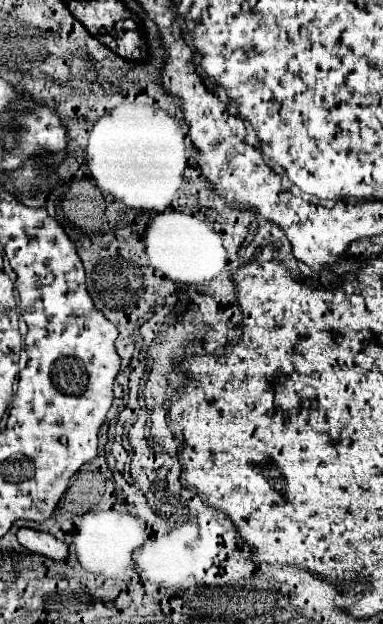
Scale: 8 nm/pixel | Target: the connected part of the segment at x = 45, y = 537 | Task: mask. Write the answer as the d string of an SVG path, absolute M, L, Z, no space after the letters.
M20 528L18 530L18 542L24 548L28 548L30 552L42 554L46 558L62 560L62 558L68 556L68 544L60 542L50 532L40 532L40 530L34 530L34 528Z

